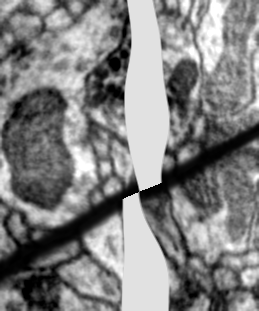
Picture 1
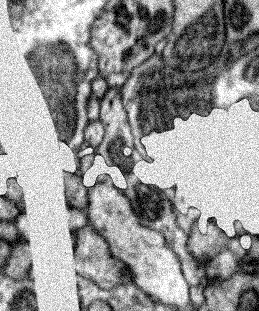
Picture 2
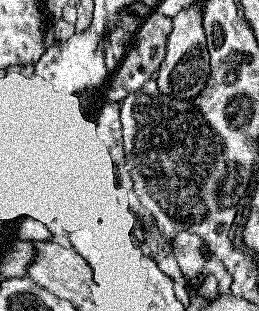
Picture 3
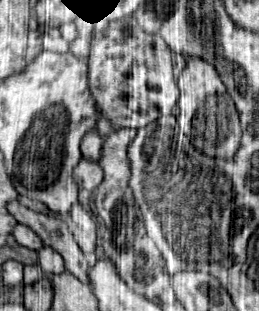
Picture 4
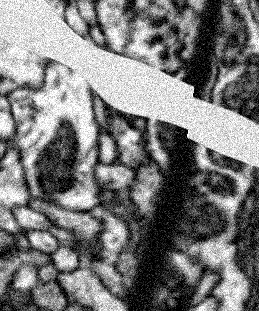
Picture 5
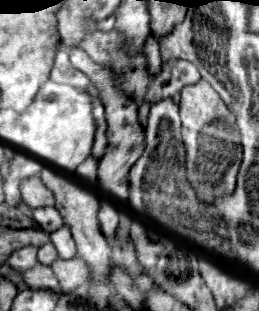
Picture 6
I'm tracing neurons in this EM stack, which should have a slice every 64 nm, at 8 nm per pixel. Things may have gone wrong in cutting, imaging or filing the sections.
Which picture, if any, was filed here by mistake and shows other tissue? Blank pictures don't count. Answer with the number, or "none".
none

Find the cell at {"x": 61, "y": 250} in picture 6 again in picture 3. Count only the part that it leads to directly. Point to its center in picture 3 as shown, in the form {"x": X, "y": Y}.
{"x": 31, "y": 229}

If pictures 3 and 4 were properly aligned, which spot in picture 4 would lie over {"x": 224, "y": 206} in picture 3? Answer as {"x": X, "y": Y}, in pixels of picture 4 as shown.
{"x": 231, "y": 243}

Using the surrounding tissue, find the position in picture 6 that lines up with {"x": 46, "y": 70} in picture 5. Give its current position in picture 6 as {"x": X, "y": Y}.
{"x": 41, "y": 84}

